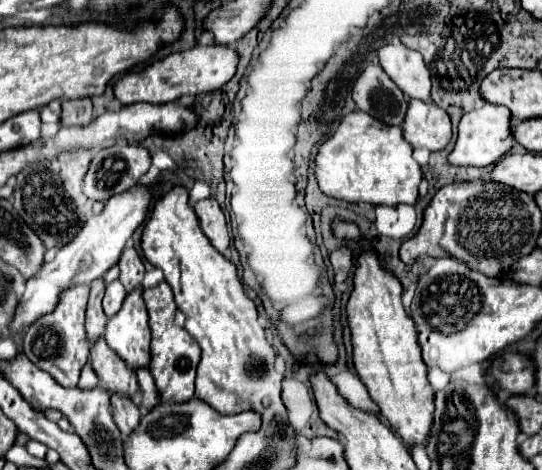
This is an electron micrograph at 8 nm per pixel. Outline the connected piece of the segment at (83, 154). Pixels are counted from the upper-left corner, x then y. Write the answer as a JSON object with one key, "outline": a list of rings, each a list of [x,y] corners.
{"outline":[[[79,148],[75,152],[61,152],[59,154],[59,166],[61,166],[61,180],[73,202],[83,208],[87,198],[83,198],[81,184],[83,184],[83,174],[87,172],[87,166],[91,162],[91,154],[85,148]]]}

